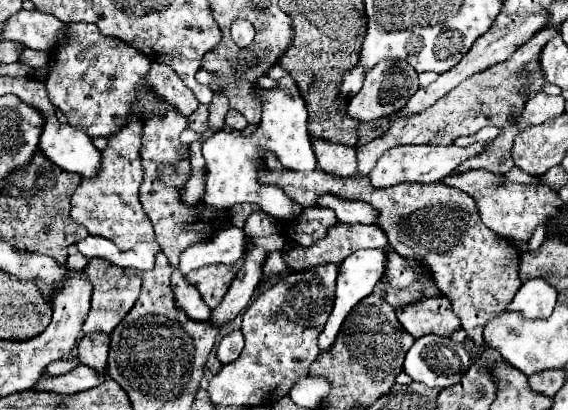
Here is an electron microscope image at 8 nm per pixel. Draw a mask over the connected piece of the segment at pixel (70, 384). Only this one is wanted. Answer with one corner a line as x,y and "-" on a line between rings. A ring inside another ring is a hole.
77,366
75,370
63,374
63,376
55,376
55,378
41,378
35,386
35,390
47,390
47,392
57,392
57,394
75,394
81,390
89,390
93,386
99,386
101,382
105,382
107,374
101,372
97,374
97,370
89,370
89,366

